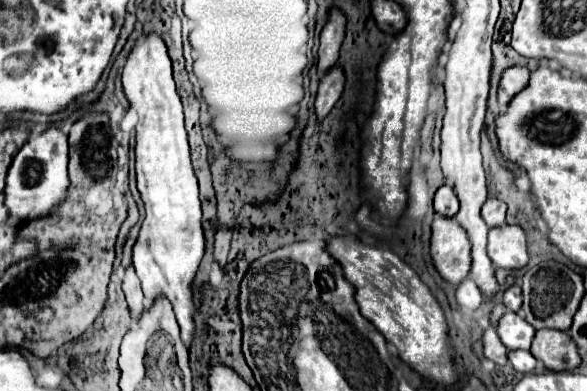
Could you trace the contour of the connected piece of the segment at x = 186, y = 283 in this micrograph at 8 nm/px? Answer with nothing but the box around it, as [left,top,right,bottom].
[123,33,205,349]

